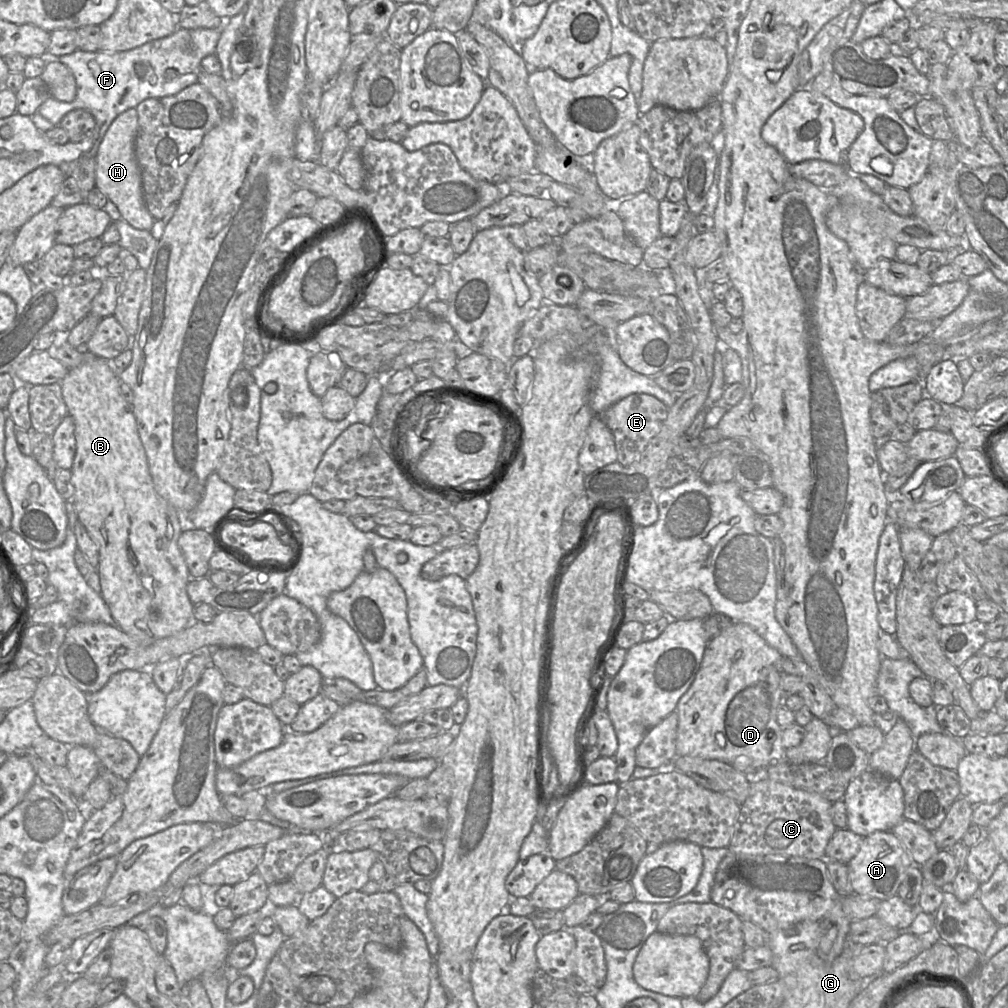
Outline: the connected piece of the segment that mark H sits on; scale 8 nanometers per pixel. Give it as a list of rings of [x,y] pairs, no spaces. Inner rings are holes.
[[[136,108],[120,114],[110,125],[96,154],[96,187],[118,208],[122,218],[140,230],[149,230],[155,219],[148,211],[142,193],[141,170],[136,160],[135,139],[138,130]]]

